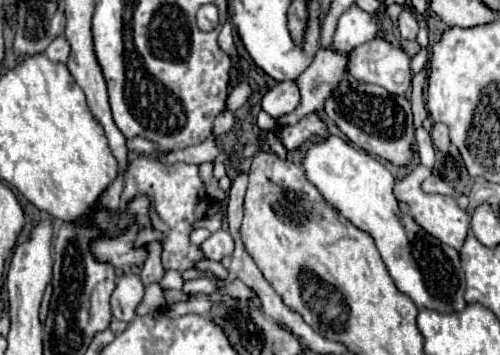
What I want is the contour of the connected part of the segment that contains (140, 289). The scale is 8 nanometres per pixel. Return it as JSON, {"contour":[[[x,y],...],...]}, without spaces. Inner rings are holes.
{"contour":[[[132,271],[120,273],[114,293],[110,297],[112,315],[120,321],[126,321],[126,323],[132,321],[136,317],[134,309],[142,301],[142,295],[144,295],[144,285],[142,285],[140,277]]]}

